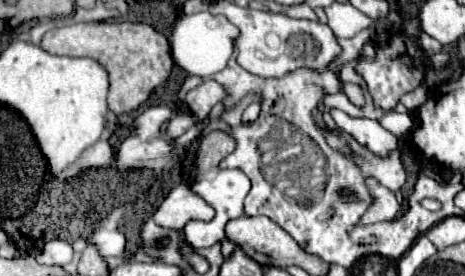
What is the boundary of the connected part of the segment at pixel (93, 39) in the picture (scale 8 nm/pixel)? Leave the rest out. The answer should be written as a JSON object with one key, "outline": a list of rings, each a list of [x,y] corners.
{"outline":[[[86,22],[70,24],[62,28],[52,28],[44,34],[42,44],[46,52],[72,58],[92,58],[106,72],[110,82],[108,108],[114,114],[124,114],[136,110],[144,104],[156,86],[162,86],[174,66],[170,56],[170,44],[164,34],[148,24],[132,22]]]}

